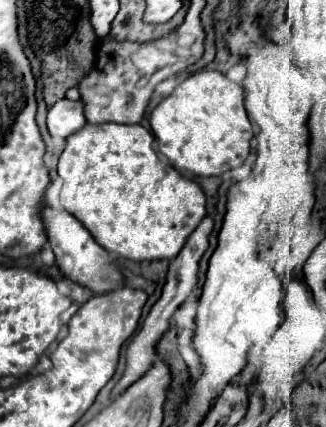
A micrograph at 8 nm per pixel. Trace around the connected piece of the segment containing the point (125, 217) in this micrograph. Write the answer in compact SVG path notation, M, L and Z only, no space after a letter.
M86 124L82 130L68 136L66 148L60 154L58 176L62 178L62 208L76 216L94 240L114 258L134 262L172 260L206 214L206 198L200 186L174 170L152 144L152 134L140 124Z

